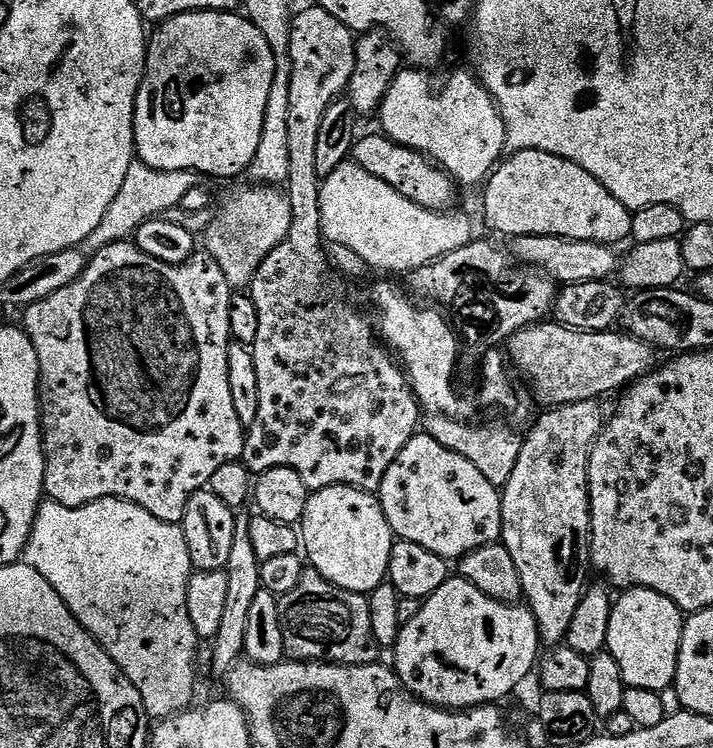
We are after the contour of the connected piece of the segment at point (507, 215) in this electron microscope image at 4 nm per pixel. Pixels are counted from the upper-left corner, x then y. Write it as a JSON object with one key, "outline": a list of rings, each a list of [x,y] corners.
{"outline":[[[526,150],[512,152],[493,171],[483,185],[484,220],[496,232],[504,236],[559,236],[561,240],[588,240],[592,244],[619,245],[619,240],[628,240],[632,234],[632,212],[602,182],[598,182],[582,166],[570,162],[566,158],[558,158],[549,152]]]}

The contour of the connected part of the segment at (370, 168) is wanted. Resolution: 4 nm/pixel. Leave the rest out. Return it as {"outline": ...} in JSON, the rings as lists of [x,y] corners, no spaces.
{"outline":[[[383,134],[361,135],[352,145],[351,159],[358,166],[362,166],[362,170],[366,170],[366,174],[374,174],[374,178],[382,178],[382,182],[394,186],[394,190],[398,190],[398,194],[410,198],[410,202],[414,202],[418,206],[429,208],[435,212],[443,212],[455,205],[452,203],[456,200],[458,188],[452,177],[443,168],[429,160],[427,156],[394,142],[389,136]]]}

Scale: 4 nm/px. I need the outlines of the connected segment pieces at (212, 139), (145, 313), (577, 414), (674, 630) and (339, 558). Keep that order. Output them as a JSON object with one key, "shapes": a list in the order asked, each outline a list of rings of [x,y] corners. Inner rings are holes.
{"shapes":[[[[191,12],[178,14],[174,18],[155,25],[148,42],[148,61],[144,67],[144,77],[138,90],[136,99],[136,113],[134,114],[134,134],[136,135],[136,155],[139,163],[150,166],[154,170],[186,170],[201,177],[221,176],[228,180],[231,176],[240,176],[249,171],[258,152],[262,140],[263,119],[266,118],[267,98],[275,80],[274,53],[270,50],[270,42],[254,26],[247,15],[240,12]]],[[[121,242],[95,253],[80,278],[70,286],[23,309],[22,327],[34,342],[40,367],[40,435],[44,438],[44,496],[47,499],[77,508],[95,500],[105,500],[107,496],[115,496],[121,500],[131,500],[142,506],[142,510],[150,510],[150,514],[154,514],[154,518],[162,518],[162,522],[180,524],[194,493],[211,485],[214,473],[221,466],[226,466],[226,462],[243,457],[246,424],[240,421],[243,420],[242,413],[234,410],[228,373],[228,348],[234,336],[231,328],[232,295],[232,284],[212,256],[194,254],[185,264],[167,264],[158,262],[158,258],[150,258],[150,254],[136,247],[135,243]],[[150,344],[168,344],[166,350],[170,356],[158,354],[156,360],[160,362],[150,366],[152,362],[146,356],[148,348],[152,348]]],[[[583,400],[553,407],[536,425],[520,446],[518,466],[510,474],[510,482],[502,489],[502,543],[510,550],[514,566],[518,566],[523,599],[540,624],[540,638],[545,645],[560,646],[568,639],[574,610],[589,583],[588,568],[592,564],[592,495],[588,492],[588,463],[596,437],[606,425],[604,402]]],[[[632,586],[625,592],[628,593],[612,605],[606,650],[618,662],[627,687],[662,693],[676,683],[685,613],[673,600],[652,588]]],[[[344,484],[313,491],[306,502],[304,517],[301,518],[298,528],[302,533],[302,552],[307,563],[332,584],[351,592],[370,594],[379,584],[385,583],[394,533],[388,525],[379,499],[373,493],[364,492],[361,488],[348,488]]]]}

